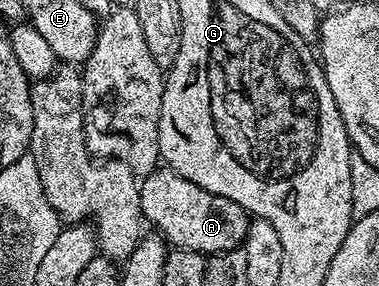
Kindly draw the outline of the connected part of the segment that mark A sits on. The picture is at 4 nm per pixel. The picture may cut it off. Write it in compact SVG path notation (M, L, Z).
M160 166L145 177L142 177L139 186L139 197L141 198L141 214L148 225L152 224L154 231L167 241L171 248L184 248L204 254L217 252L228 252L234 248L243 246L243 239L247 237L247 231L251 225L249 213L246 208L237 206L229 198L221 198L193 182L189 178L179 176L166 166Z

